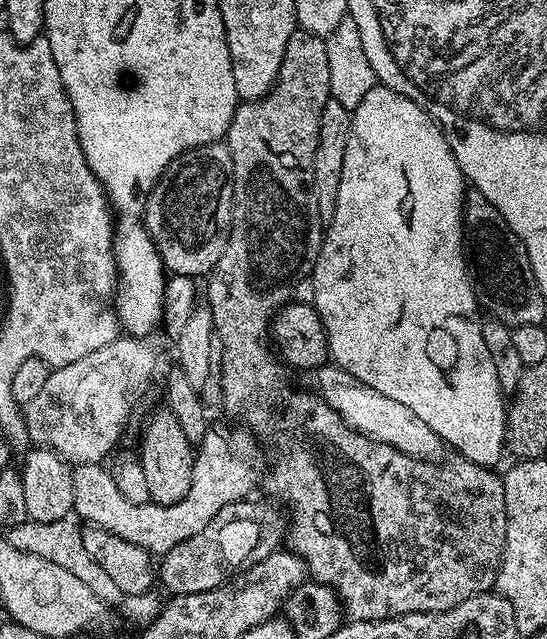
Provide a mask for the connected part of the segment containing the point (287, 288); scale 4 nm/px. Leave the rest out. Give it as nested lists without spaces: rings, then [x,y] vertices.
[[[297,27],[292,38],[288,38],[288,46],[284,46],[284,62],[280,62],[280,74],[267,96],[258,100],[239,103],[234,112],[232,122],[224,137],[226,149],[232,154],[232,170],[234,171],[234,214],[230,218],[230,237],[226,243],[224,254],[220,254],[220,262],[208,274],[204,284],[204,300],[214,318],[214,334],[217,347],[222,347],[222,400],[226,408],[234,416],[242,416],[246,412],[246,420],[254,428],[259,428],[272,443],[278,447],[278,457],[274,460],[274,472],[267,471],[264,476],[265,495],[281,502],[288,509],[288,548],[295,552],[306,563],[306,571],[319,584],[326,584],[338,596],[343,613],[351,621],[355,620],[393,620],[395,616],[407,616],[417,612],[443,612],[452,610],[452,606],[460,606],[473,596],[491,591],[498,583],[498,567],[506,545],[506,503],[504,502],[504,486],[502,476],[494,473],[493,467],[485,468],[473,464],[470,460],[453,458],[443,464],[428,460],[413,460],[408,454],[396,450],[387,444],[370,440],[359,432],[349,428],[338,417],[338,412],[326,405],[326,401],[317,395],[293,392],[290,380],[286,377],[288,368],[276,355],[272,347],[272,321],[279,310],[291,303],[294,287],[301,280],[313,273],[318,251],[322,248],[324,221],[318,213],[314,197],[314,155],[316,142],[320,134],[320,114],[324,114],[324,106],[332,99],[330,95],[330,75],[328,74],[328,50],[323,37],[305,32]]]

